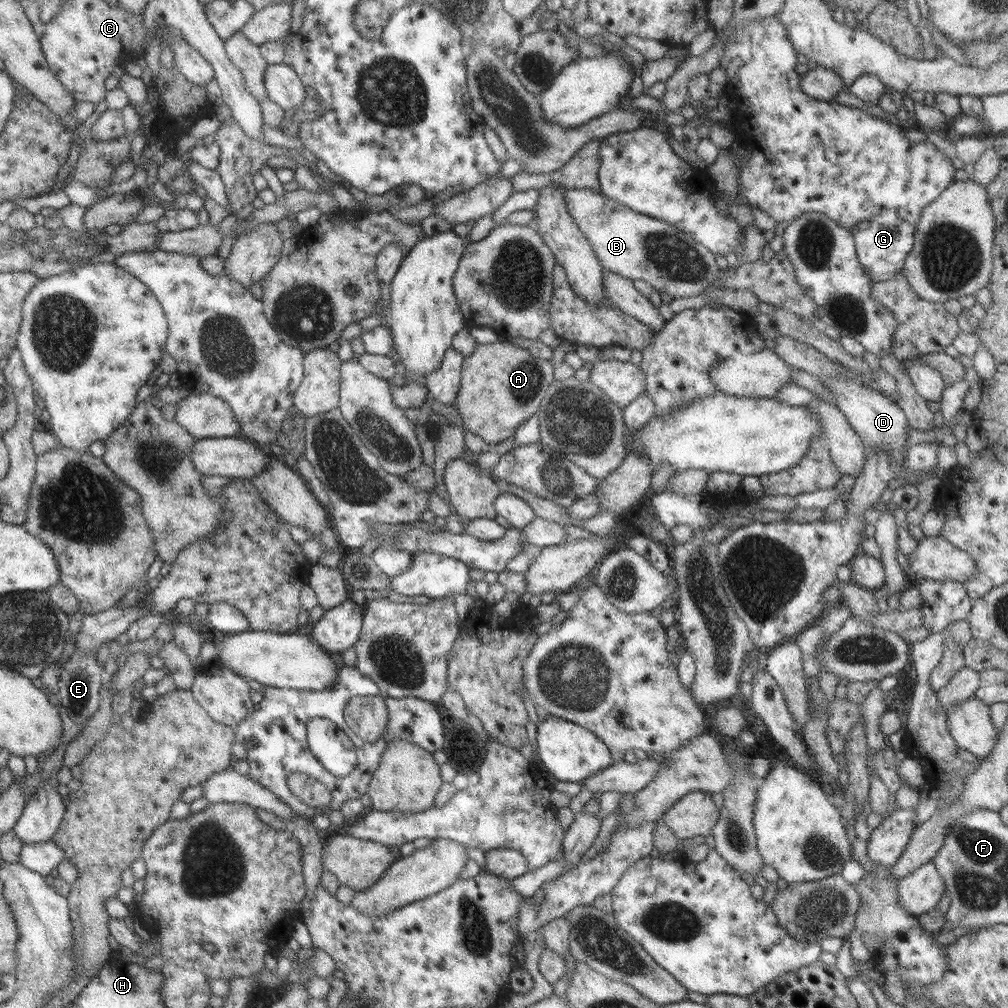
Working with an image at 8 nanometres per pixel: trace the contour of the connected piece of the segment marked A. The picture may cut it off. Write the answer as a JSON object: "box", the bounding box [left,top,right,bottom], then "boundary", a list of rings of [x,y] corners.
{"box":[454,340,554,446],"boundary":[[[499,340],[490,344],[478,344],[473,352],[463,357],[459,390],[454,400],[463,421],[463,428],[483,440],[489,446],[513,437],[515,430],[532,414],[538,412],[541,399],[554,381],[554,366],[549,360],[532,357],[529,351],[513,345],[511,340]]]}

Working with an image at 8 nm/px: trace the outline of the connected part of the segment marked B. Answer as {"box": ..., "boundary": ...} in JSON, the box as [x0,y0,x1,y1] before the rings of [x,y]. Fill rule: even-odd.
{"box":[564,189,721,298],"boundary":[[[564,189],[564,201],[568,213],[591,245],[591,250],[603,270],[618,274],[630,281],[643,280],[654,290],[666,292],[673,298],[696,296],[707,286],[715,284],[716,274],[721,271],[715,265],[716,256],[670,224],[639,214],[628,206],[591,189]]]}

